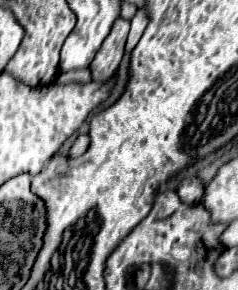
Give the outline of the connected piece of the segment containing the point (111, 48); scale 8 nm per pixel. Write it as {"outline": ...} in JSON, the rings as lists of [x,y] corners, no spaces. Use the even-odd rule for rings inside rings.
{"outline":[[[118,16],[116,22],[114,22],[114,26],[112,26],[112,30],[110,30],[110,34],[106,36],[102,48],[98,50],[94,62],[90,64],[94,80],[98,76],[110,78],[116,72],[116,68],[118,68],[122,56],[124,56],[124,44],[126,44],[128,28],[130,28],[130,20]]]}

